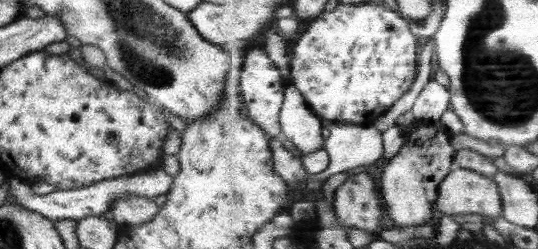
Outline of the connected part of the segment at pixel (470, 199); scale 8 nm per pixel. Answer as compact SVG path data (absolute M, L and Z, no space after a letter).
M465 168L454 169L448 175L448 179L441 184L437 207L439 207L437 211L449 213L449 215L455 215L455 213L478 213L492 218L503 216L503 209L505 209L495 176L489 177L473 169Z

